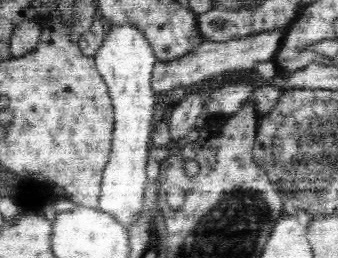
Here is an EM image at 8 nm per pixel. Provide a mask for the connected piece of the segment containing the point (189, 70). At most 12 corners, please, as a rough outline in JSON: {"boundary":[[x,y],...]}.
{"boundary":[[286,29],[202,42],[157,61],[152,90],[201,84],[274,60]]}

